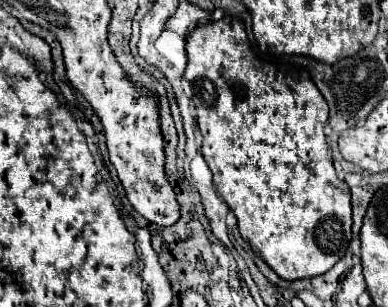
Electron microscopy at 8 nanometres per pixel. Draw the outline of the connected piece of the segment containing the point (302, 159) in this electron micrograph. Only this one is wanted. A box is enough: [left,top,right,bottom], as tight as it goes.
[186,16,352,280]

